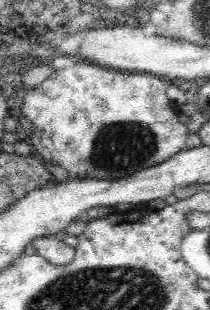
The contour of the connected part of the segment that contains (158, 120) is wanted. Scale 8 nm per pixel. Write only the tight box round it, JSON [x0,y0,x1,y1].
[21,62,188,180]

